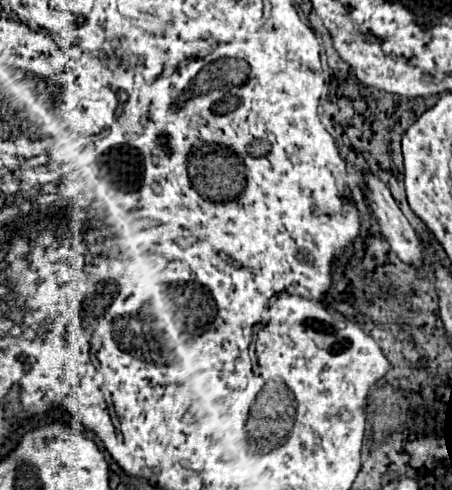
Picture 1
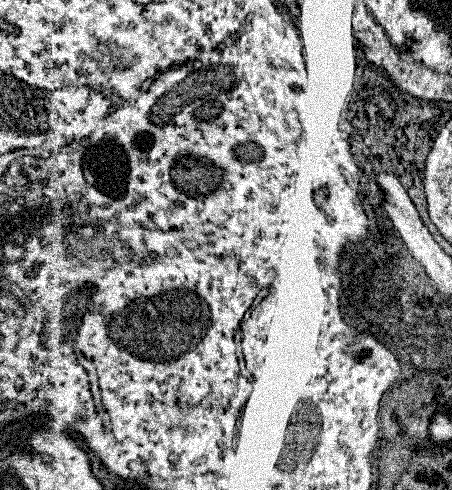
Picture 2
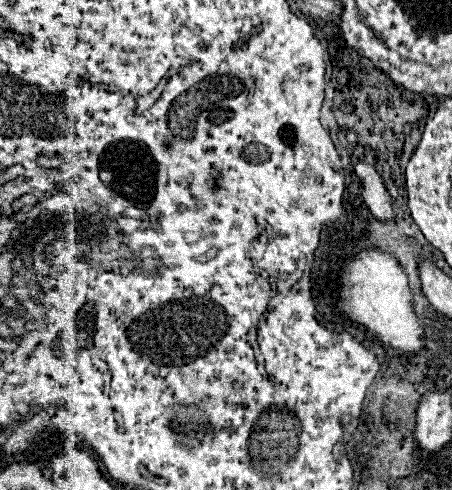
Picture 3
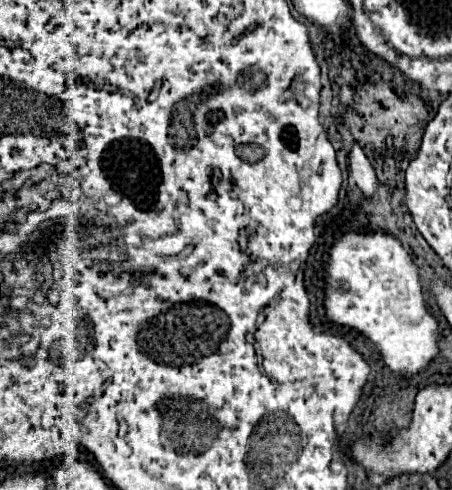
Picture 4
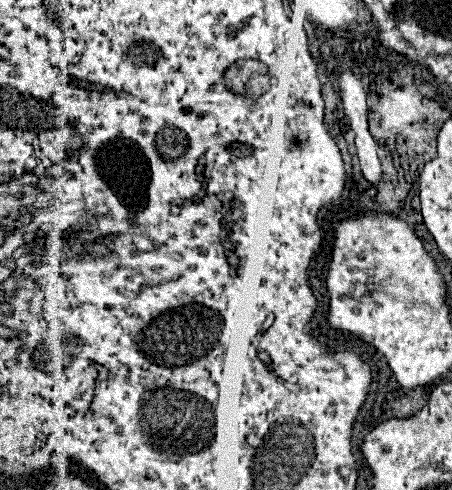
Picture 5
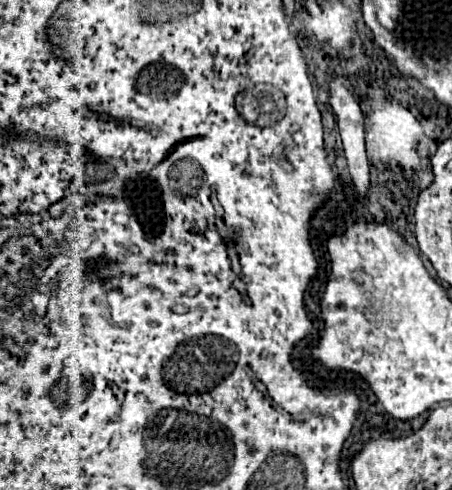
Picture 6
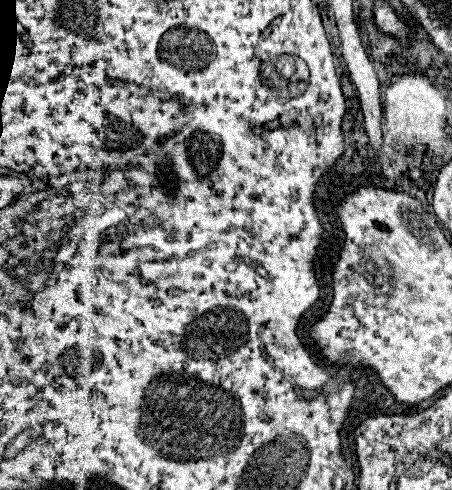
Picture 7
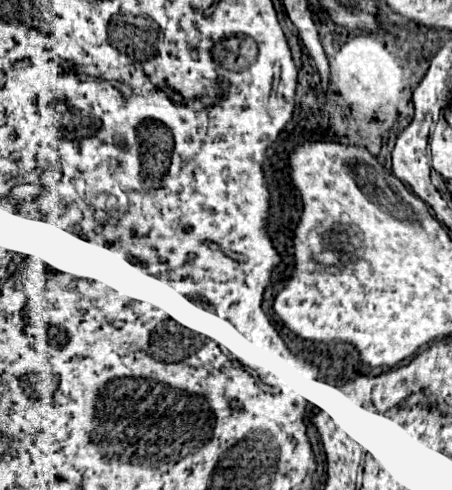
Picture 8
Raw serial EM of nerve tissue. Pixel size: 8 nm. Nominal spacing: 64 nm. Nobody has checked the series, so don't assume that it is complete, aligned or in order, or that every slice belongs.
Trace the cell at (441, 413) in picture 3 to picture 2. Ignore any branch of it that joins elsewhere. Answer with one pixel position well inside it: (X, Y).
(442, 429)

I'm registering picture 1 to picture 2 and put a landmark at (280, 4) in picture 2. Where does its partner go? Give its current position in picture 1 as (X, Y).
(299, 2)

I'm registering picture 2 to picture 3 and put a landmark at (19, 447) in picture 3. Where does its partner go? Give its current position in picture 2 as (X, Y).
(4, 444)

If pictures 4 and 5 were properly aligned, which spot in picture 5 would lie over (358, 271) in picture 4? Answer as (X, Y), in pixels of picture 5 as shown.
(366, 272)

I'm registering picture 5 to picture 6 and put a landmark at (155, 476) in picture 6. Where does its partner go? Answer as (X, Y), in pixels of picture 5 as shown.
(142, 449)

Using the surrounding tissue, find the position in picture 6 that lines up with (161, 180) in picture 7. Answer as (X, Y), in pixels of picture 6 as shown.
(143, 214)

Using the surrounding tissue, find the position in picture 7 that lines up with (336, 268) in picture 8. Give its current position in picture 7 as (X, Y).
(365, 304)

